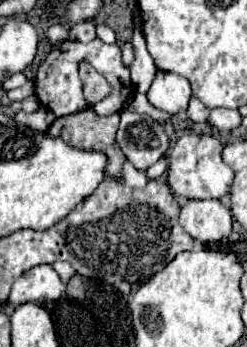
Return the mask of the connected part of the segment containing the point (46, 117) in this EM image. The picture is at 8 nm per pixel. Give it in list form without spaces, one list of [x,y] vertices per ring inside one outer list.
[[[37,109],[35,113],[25,113],[25,111],[19,111],[17,113],[17,123],[23,123],[35,131],[45,131],[51,127],[51,123],[57,119],[53,111],[47,111],[47,109]]]

